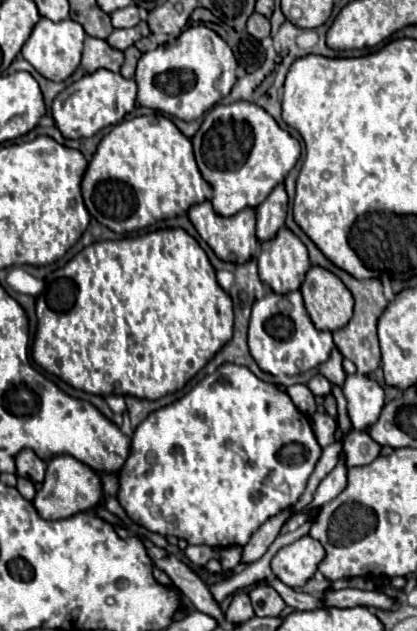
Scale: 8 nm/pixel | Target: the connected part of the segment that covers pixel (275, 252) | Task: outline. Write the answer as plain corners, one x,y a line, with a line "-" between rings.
282,226
272,240
262,242
258,256
258,274
274,292
286,294
298,290
304,274
310,268
310,258
302,240

